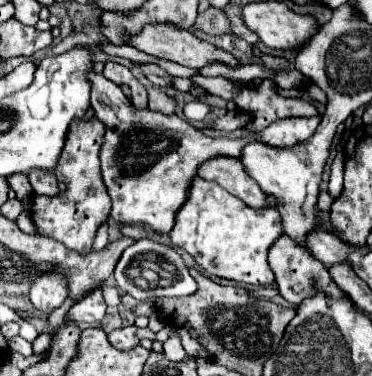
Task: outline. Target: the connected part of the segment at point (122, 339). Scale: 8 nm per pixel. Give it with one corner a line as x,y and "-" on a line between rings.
125,326
119,330
113,330
107,334
109,342
117,348
117,350
131,350
139,344
141,338
151,338
153,340
153,332
149,328
137,328
137,326

